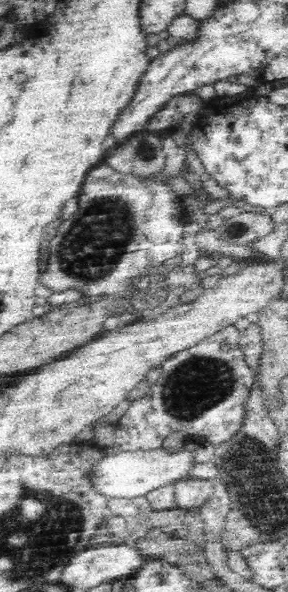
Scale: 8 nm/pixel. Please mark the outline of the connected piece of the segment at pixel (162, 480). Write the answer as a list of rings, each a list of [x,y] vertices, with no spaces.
[[[185,445],[179,449],[171,449],[171,451],[159,446],[150,450],[111,453],[94,466],[91,471],[91,480],[99,493],[107,497],[131,499],[131,497],[143,497],[158,487],[174,484],[176,481],[187,478],[195,463],[195,450]]]

